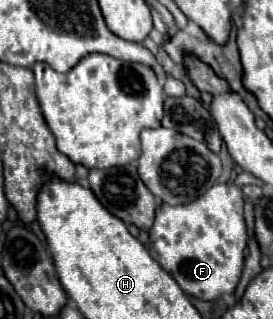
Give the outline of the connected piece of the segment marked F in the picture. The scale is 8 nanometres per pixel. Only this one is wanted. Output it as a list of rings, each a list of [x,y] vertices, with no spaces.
[[[216,183],[206,195],[192,201],[190,205],[160,205],[156,211],[156,221],[150,233],[150,255],[176,279],[184,293],[214,301],[222,295],[232,295],[242,269],[244,269],[244,249],[246,249],[246,223],[244,223],[244,195],[238,187]]]

